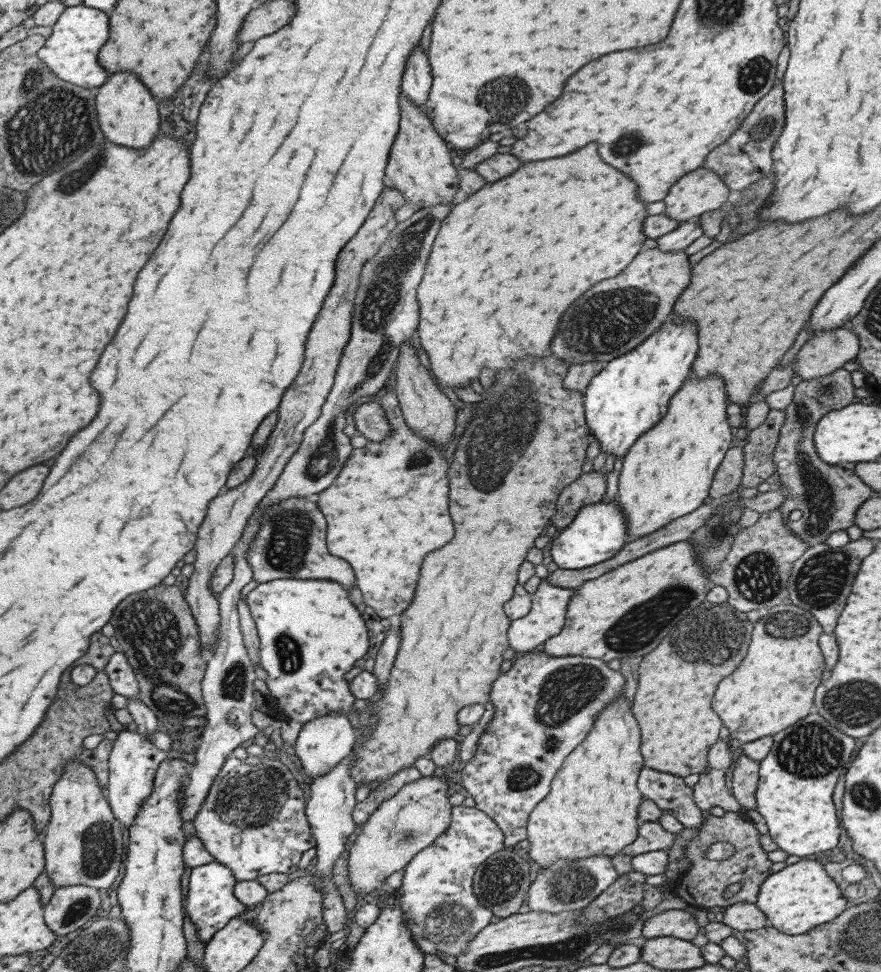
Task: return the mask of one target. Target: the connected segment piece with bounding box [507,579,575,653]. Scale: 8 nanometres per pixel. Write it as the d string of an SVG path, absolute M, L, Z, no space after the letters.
M542 579L536 592L531 594L531 609L522 618L511 621L507 639L509 646L516 652L527 653L535 650L536 646L544 644L552 636L556 636L565 625L567 604L574 596L575 589L560 588L550 581Z

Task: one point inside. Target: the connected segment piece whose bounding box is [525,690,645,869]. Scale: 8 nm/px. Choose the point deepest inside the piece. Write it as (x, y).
(592, 808)

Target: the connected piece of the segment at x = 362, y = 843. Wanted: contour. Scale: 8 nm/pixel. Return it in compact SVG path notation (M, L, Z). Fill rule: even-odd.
M444 776L418 778L399 788L398 792L372 813L370 819L357 831L357 838L350 848L348 861L348 884L353 891L370 894L385 884L393 872L404 868L413 856L430 846L451 823L448 780Z

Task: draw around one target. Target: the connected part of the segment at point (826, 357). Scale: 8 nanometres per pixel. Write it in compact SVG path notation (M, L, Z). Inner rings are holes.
M840 327L834 331L814 332L812 337L801 347L790 365L795 376L801 376L803 380L826 377L827 374L842 368L849 360L855 360L859 346L859 338L846 327Z

